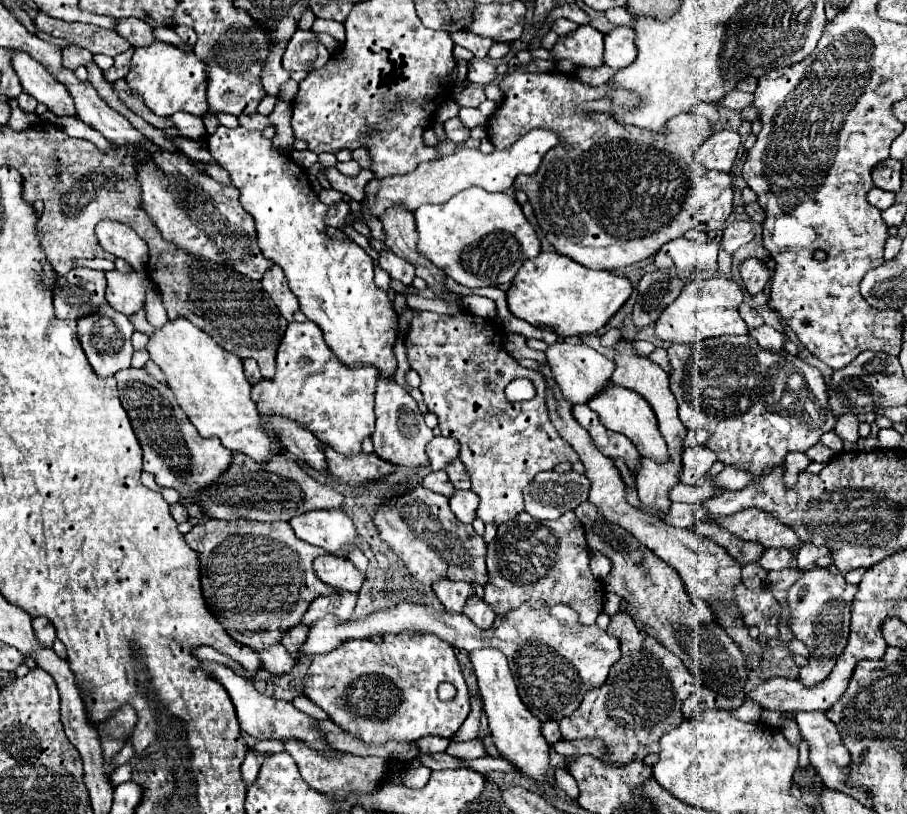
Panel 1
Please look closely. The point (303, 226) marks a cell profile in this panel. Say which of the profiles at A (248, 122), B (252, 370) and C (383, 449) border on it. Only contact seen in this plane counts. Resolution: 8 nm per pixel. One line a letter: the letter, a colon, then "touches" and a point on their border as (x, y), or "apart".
A: touches (249, 129)
B: apart
C: touches (386, 373)

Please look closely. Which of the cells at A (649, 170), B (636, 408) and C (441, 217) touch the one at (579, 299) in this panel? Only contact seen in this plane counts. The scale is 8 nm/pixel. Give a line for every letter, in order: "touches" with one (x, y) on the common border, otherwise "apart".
A: touches (581, 263)
B: apart
C: touches (523, 263)

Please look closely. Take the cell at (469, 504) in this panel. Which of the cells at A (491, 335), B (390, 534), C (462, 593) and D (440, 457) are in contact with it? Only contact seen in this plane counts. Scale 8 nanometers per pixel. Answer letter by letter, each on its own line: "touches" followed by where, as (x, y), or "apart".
A: touches (479, 500)
B: touches (454, 514)
C: apart
D: apart

